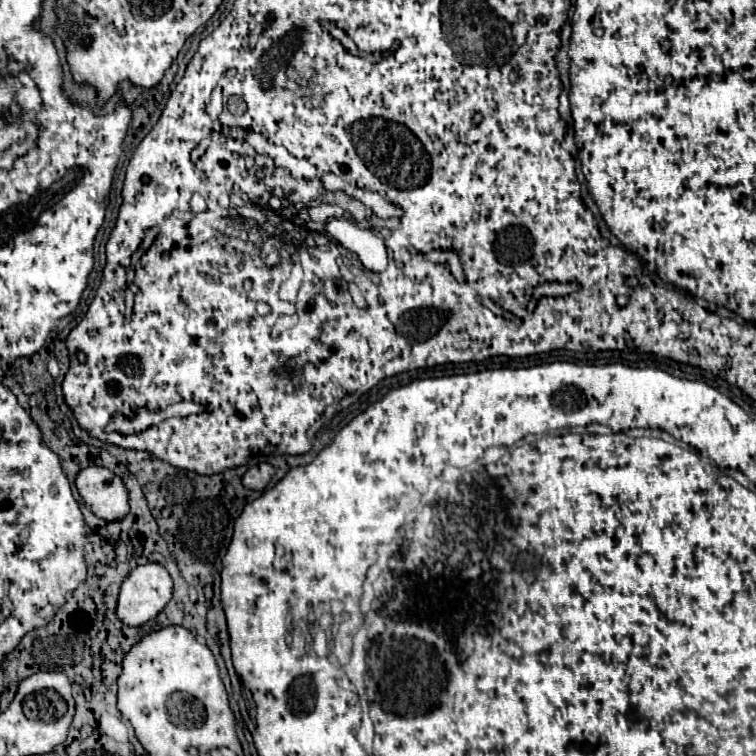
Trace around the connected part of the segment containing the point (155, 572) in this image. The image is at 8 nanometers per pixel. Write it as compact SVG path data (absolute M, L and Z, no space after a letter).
M158 563L138 565L136 569L130 571L130 575L120 585L116 615L124 625L140 627L140 625L148 623L150 619L154 619L164 609L164 605L170 601L170 597L172 597L172 579L170 579L168 571Z

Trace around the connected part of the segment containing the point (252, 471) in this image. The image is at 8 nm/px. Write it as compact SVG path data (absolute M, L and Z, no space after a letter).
M260 463L256 467L250 467L244 477L242 477L242 485L246 489L252 489L252 491L262 491L266 489L270 477L274 475L274 467L270 463Z

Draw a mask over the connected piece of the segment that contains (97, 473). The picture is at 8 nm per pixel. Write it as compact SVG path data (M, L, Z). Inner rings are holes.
M86 467L76 473L76 489L94 515L118 521L130 509L122 479L104 467Z

